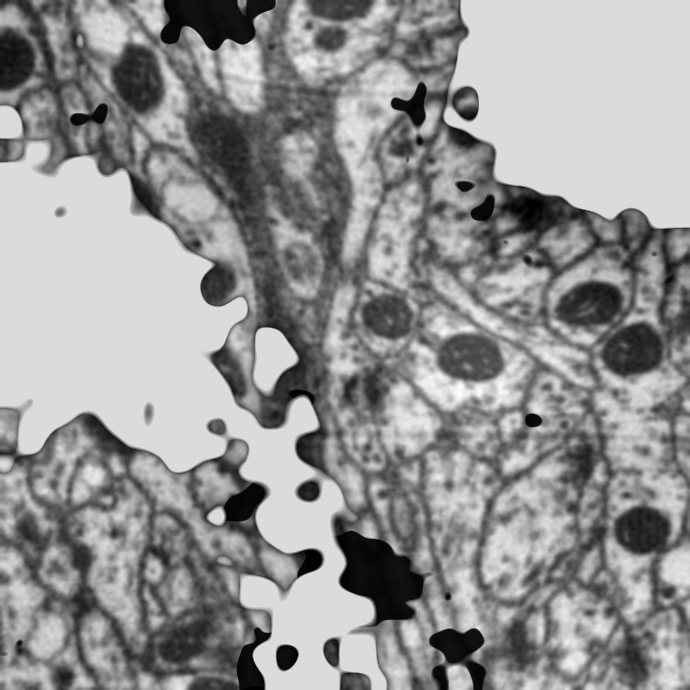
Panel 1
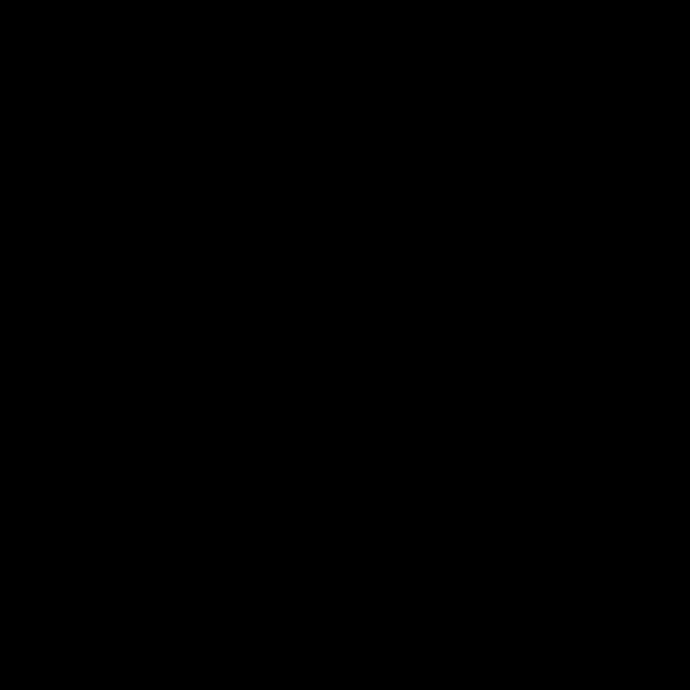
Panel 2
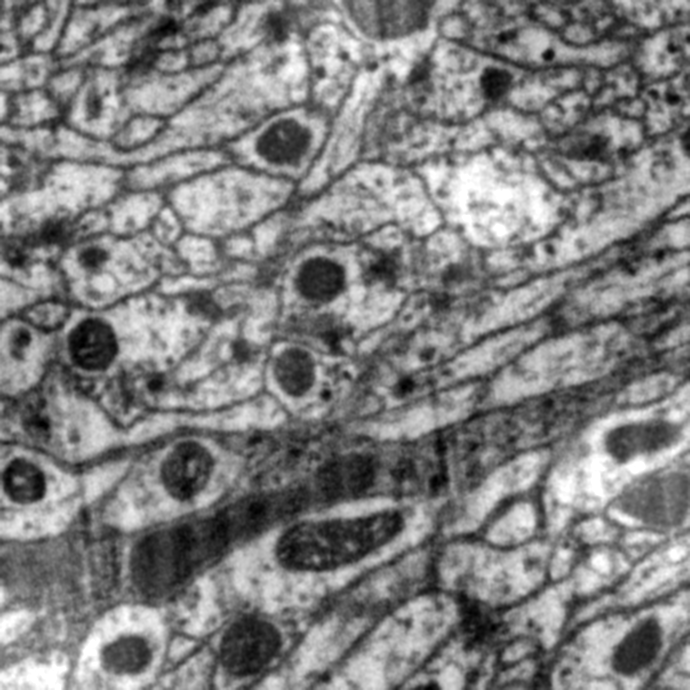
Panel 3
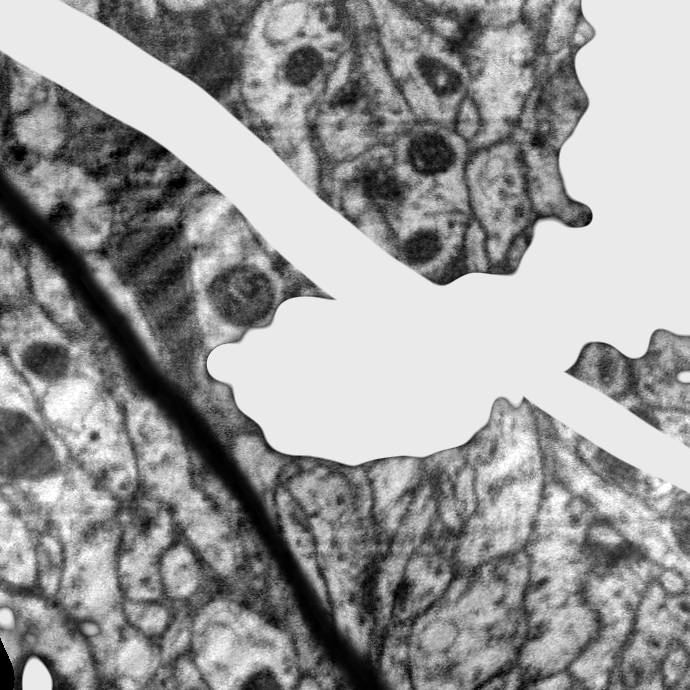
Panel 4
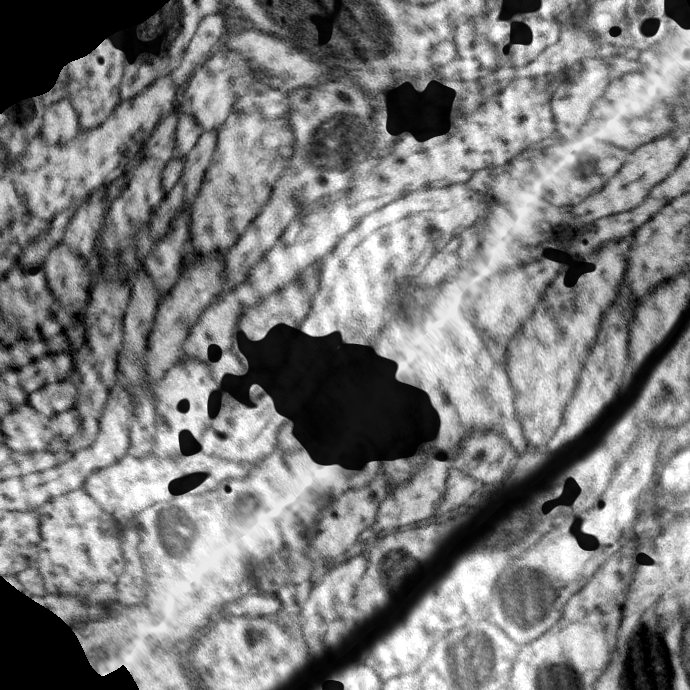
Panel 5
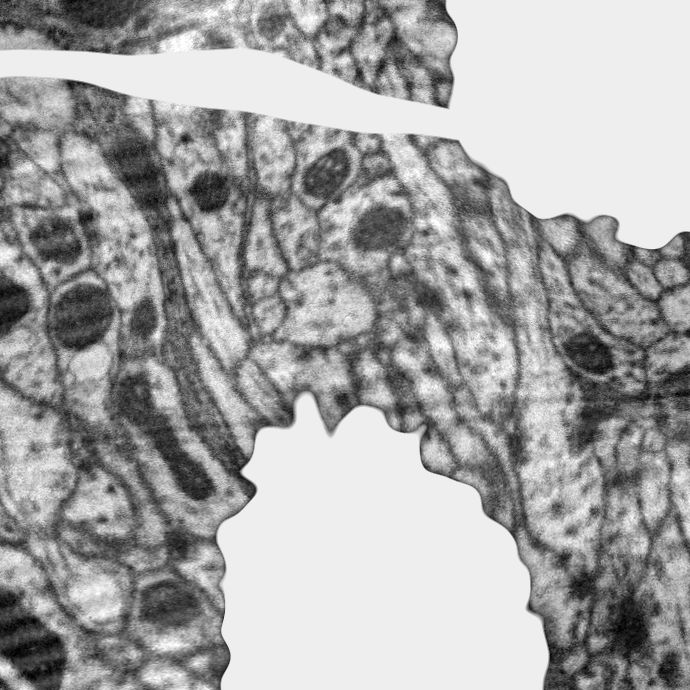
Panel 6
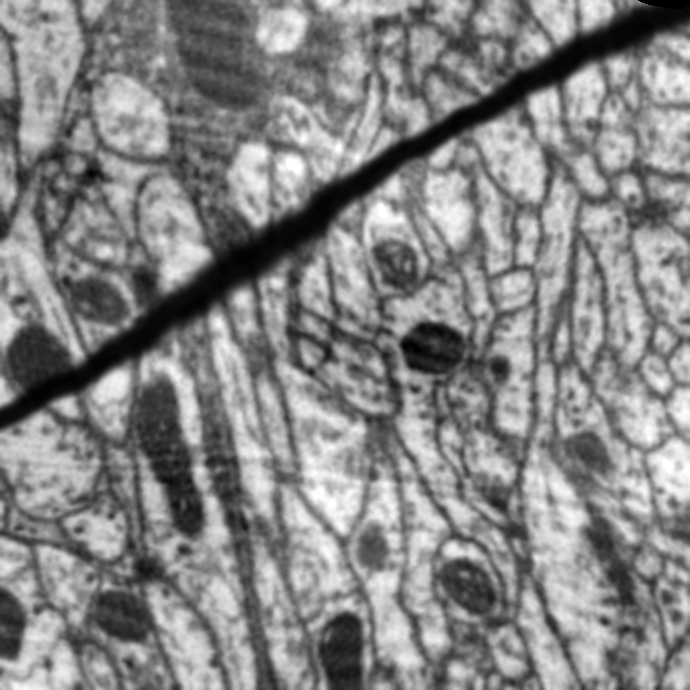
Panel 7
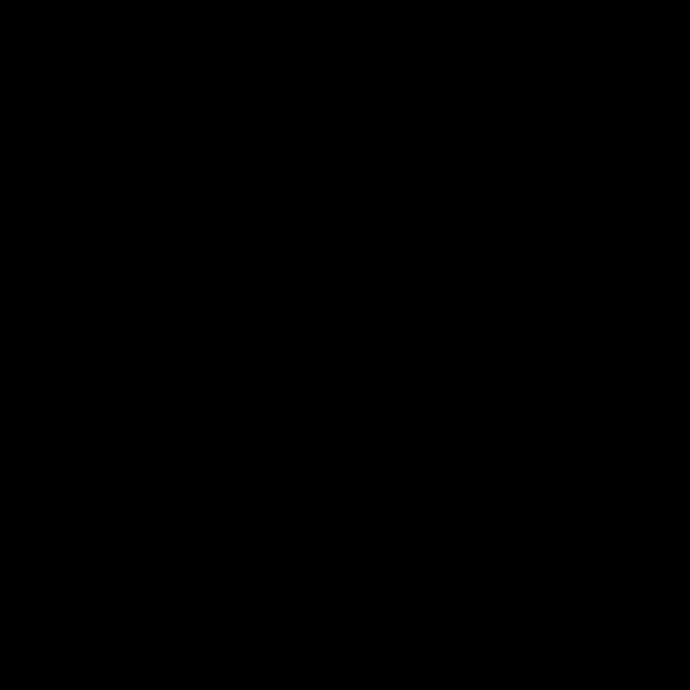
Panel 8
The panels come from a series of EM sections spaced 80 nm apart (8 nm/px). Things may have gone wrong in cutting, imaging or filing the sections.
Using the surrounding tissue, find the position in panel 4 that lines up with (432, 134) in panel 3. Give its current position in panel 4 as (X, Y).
(561, 563)

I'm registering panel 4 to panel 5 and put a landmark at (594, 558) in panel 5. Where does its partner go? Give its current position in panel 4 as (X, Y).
(141, 449)

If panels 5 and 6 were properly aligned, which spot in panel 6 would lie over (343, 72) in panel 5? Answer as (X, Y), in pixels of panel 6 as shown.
(652, 382)

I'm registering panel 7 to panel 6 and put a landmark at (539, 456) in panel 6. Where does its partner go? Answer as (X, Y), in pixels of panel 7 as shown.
(548, 555)

